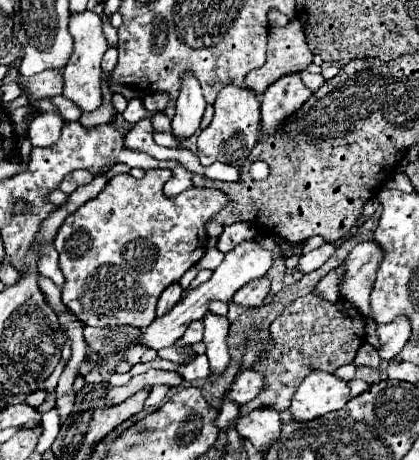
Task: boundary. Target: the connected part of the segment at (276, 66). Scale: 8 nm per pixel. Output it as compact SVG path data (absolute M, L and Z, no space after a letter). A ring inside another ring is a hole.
M298 19L284 27L272 27L268 33L268 57L264 67L254 69L246 75L244 85L256 93L262 93L270 83L286 73L302 71L312 63L312 51L306 45L304 27Z

